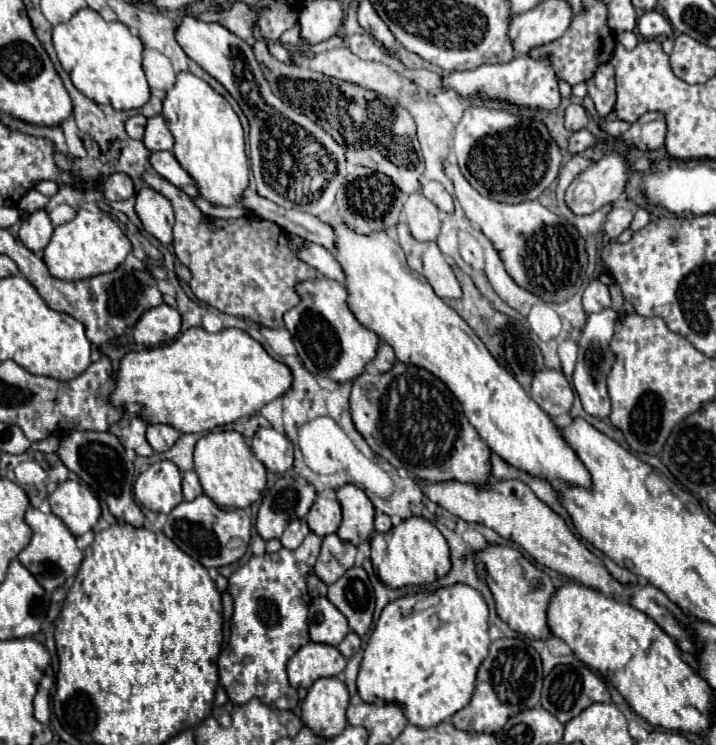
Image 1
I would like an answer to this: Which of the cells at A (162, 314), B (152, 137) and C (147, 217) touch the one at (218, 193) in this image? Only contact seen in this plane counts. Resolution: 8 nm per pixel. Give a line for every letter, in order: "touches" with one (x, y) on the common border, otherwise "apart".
A: apart
B: touches (168, 130)
C: apart

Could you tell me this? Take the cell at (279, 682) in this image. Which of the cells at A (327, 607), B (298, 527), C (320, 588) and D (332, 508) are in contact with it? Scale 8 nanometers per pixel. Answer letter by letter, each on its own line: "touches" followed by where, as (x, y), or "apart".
A: touches (307, 620)
B: touches (299, 546)
C: touches (307, 586)
D: touches (316, 534)

